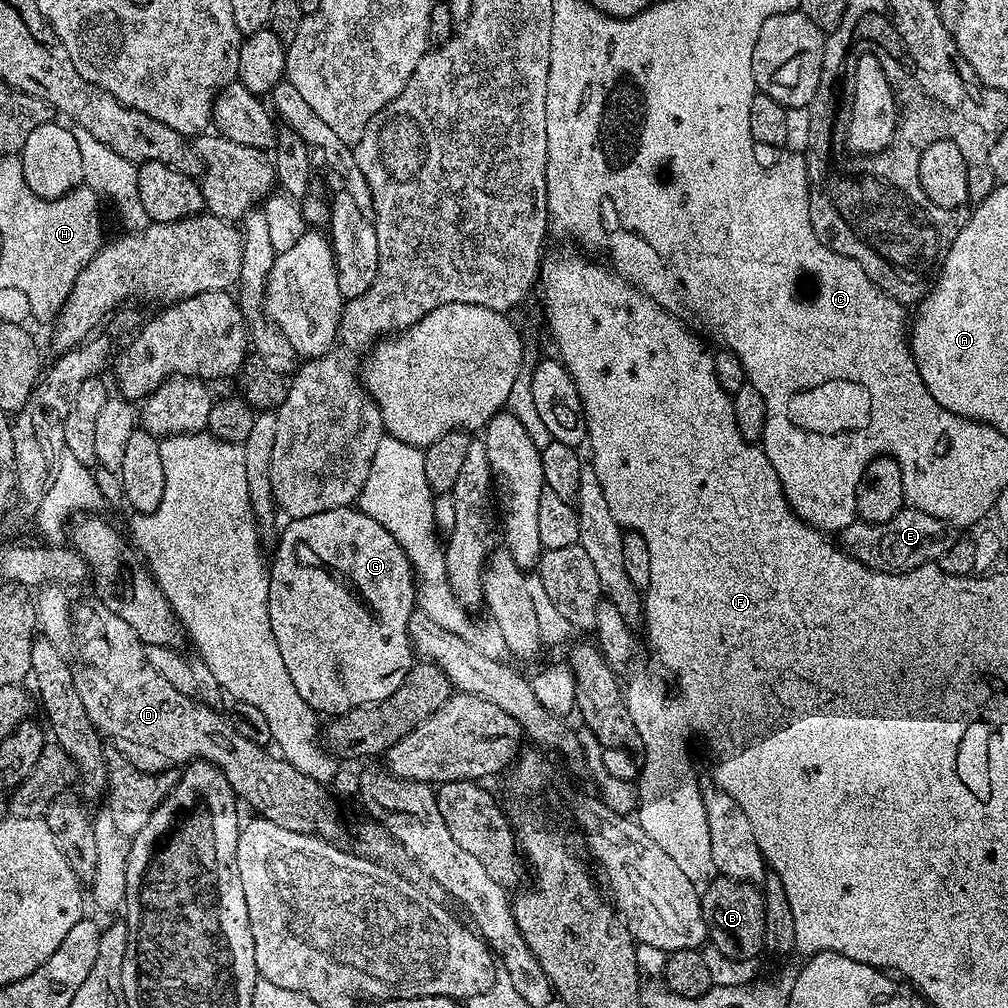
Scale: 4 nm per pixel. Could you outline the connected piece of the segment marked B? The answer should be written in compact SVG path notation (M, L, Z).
M725 878L713 879L708 886L700 892L700 909L708 927L710 944L732 960L748 960L759 952L763 953L766 934L763 891L755 883Z

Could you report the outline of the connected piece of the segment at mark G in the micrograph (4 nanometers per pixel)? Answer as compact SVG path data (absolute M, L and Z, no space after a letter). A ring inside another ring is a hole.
M349 506L326 510L322 514L310 514L310 518L289 519L280 541L276 544L276 553L270 556L267 565L268 574L268 609L270 610L270 630L274 630L274 642L278 642L278 650L282 650L282 662L286 662L286 674L290 674L290 682L294 682L294 690L298 690L301 698L318 714L326 714L331 718L340 716L343 712L349 712L355 708L364 708L368 704L377 704L398 686L406 678L406 674L412 669L414 653L412 651L412 634L408 627L413 612L418 608L418 595L416 586L417 577L412 575L412 567L398 542L394 542L394 534L386 530L374 518L370 518L359 507Z

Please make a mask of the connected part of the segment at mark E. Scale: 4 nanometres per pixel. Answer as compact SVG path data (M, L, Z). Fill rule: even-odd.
M909 508L900 509L890 522L881 524L865 524L857 522L846 526L838 533L839 547L847 556L853 556L868 568L886 574L902 574L914 570L923 564L939 561L940 556L950 547L948 540L949 525L930 514L922 514L922 510Z

